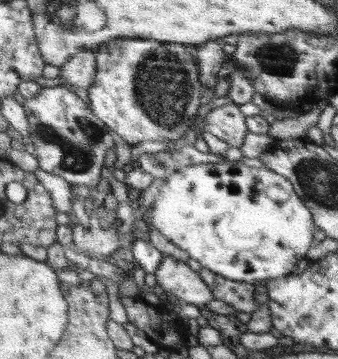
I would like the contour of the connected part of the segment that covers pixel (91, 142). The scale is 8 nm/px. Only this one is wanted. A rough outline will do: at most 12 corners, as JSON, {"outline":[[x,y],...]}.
{"outline":[[76,91],[26,99],[40,167],[96,187],[112,128]]}

